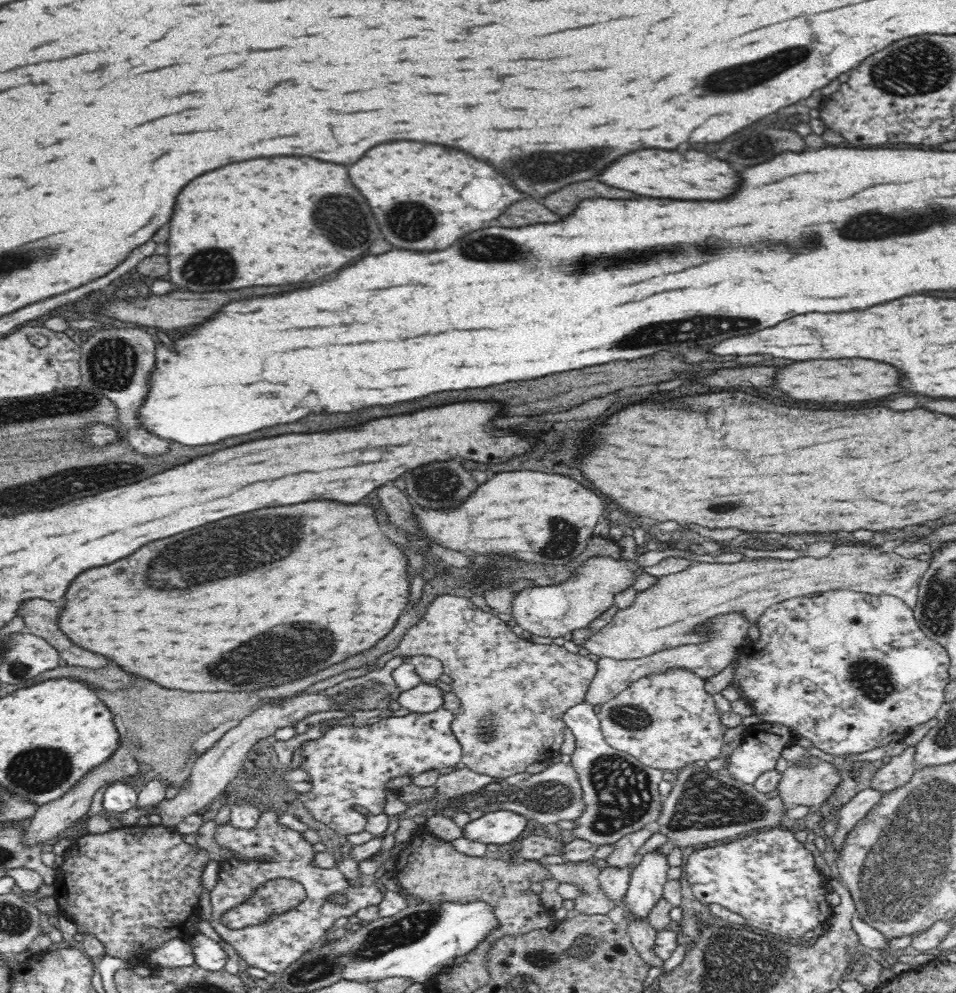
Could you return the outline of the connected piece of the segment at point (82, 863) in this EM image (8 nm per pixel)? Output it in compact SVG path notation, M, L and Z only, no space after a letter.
M130 825L129 827L121 826L118 829L110 829L108 832L100 834L82 834L82 836L76 838L68 850L64 853L63 864L55 869L57 876L55 883L54 897L57 902L57 906L63 912L64 916L69 920L75 922L77 926L77 938L80 938L83 933L93 934L104 946L106 947L105 955L128 960L134 958L136 966L147 962L150 952L160 948L159 946L168 939L180 939L188 941L191 936L194 936L198 931L197 924L202 920L199 911L199 896L202 892L201 875L208 862L212 859L212 855L204 848L192 847L184 841L182 834L180 834L175 828L165 827L164 825Z

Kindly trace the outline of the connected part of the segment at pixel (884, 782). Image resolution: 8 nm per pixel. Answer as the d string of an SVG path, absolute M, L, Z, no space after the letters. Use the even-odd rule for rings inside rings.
M910 746L900 756L894 756L876 772L870 787L885 793L904 786L918 769L914 763L914 754L916 746Z

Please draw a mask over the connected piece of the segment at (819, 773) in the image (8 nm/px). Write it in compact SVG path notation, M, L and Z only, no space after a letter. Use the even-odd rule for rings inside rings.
M810 756L811 765L788 766L778 781L778 796L789 807L792 804L817 808L822 804L840 782L839 772L834 764Z

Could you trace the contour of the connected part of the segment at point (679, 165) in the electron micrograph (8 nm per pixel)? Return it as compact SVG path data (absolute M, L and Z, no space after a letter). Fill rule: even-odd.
M636 150L620 160L612 162L604 172L600 172L598 180L602 180L608 186L630 190L640 196L654 196L654 198L672 198L672 200L722 200L730 196L738 184L740 178L734 168L730 168L726 162L710 158L704 152L668 152L668 150Z

